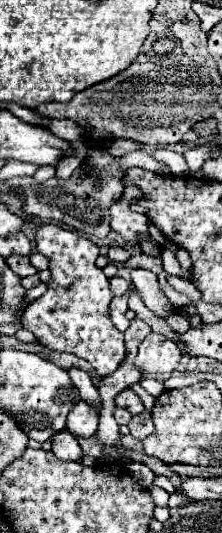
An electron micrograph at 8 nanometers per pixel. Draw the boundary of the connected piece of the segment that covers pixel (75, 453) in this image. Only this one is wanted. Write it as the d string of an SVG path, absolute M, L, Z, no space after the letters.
M67 430L53 436L51 450L53 450L53 454L57 454L57 458L61 458L65 462L83 462L83 450L81 450L77 438L73 434L69 434Z

